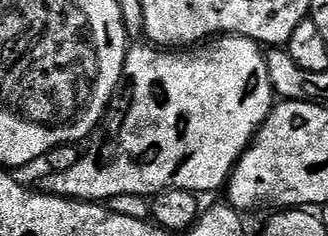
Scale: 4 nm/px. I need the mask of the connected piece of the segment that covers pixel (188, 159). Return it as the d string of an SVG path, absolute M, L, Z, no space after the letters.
M225 35L212 39L198 50L146 47L132 47L128 51L123 67L125 83L112 99L107 115L86 141L87 149L80 151L77 162L73 162L69 170L48 171L47 177L37 184L38 191L66 200L106 202L121 194L151 198L166 188L202 194L218 188L220 191L226 185L236 162L243 157L243 151L265 118L269 118L277 100L269 82L264 49L244 36Z

